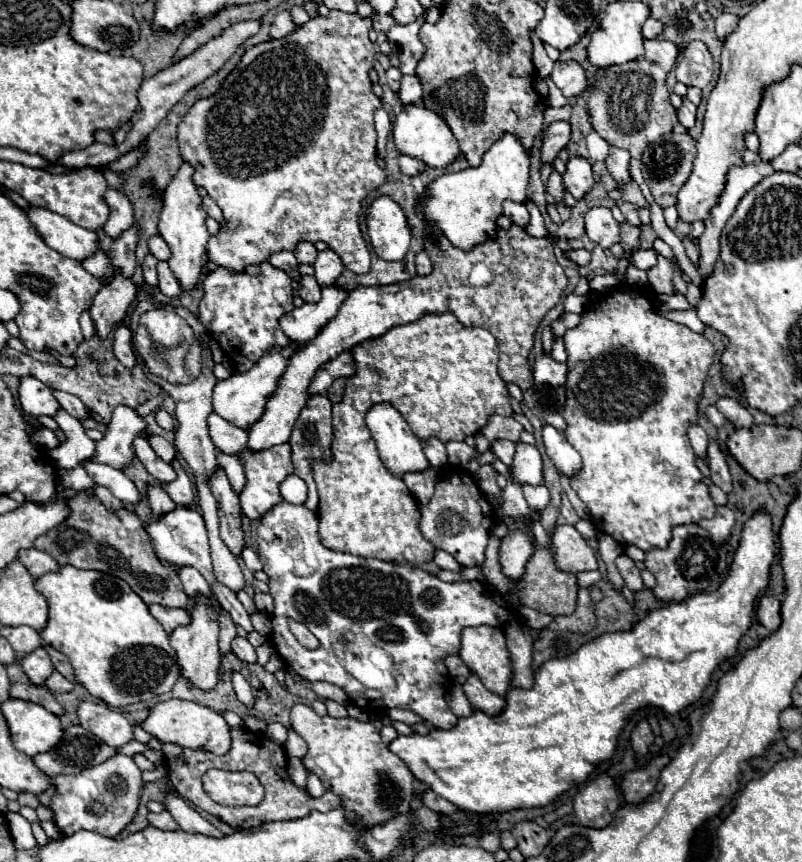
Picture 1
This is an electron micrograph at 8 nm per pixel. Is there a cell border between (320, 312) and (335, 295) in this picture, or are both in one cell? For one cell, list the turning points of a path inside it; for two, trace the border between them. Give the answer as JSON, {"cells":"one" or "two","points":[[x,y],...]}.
{"cells":"one","points":[[325,304]]}

